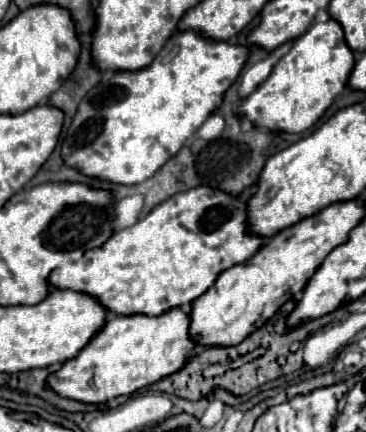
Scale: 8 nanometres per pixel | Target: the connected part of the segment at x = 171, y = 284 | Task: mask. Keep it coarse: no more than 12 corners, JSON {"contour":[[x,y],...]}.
{"contour":[[203,185],[159,203],[57,289],[119,315],[187,307],[249,261],[247,201]]}

